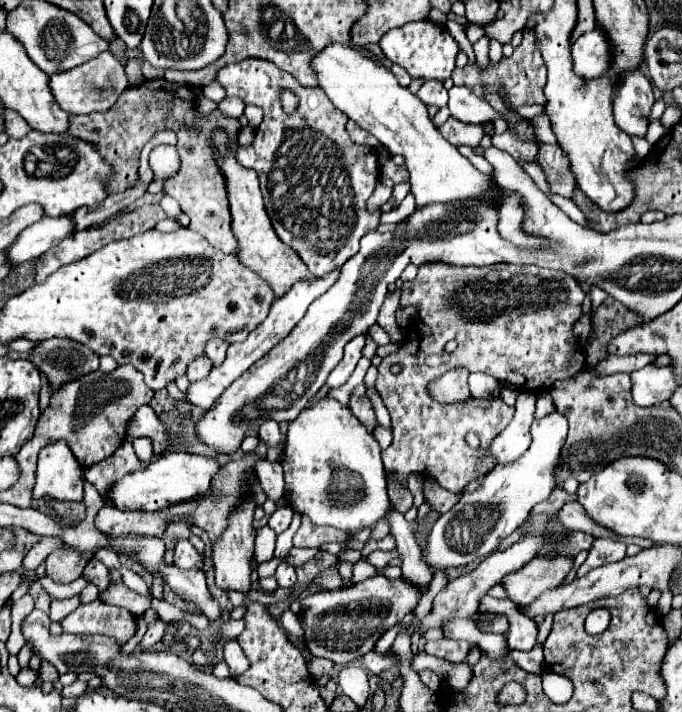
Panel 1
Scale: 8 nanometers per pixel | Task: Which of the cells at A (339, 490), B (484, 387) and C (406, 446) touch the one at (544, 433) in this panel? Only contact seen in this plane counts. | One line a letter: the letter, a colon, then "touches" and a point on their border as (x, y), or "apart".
A: touches (423, 560)
B: apart
C: touches (488, 472)

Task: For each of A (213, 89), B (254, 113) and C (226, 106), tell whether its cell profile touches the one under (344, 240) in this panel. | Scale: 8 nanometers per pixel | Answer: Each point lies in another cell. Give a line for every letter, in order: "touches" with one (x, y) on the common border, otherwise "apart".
A: touches (221, 86)
B: touches (262, 112)
C: touches (238, 97)

